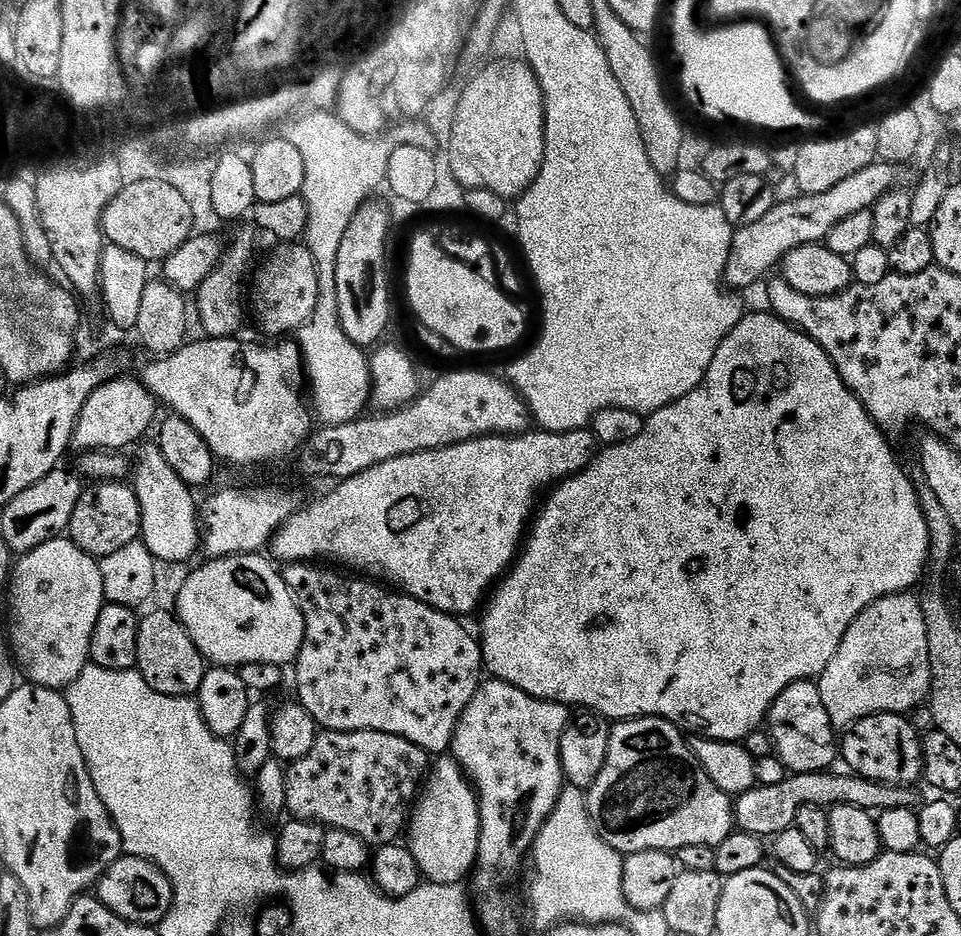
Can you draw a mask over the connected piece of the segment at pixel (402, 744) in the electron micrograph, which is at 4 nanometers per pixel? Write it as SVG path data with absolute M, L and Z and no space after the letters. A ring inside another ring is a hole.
M321 731L316 737L310 754L287 765L287 811L297 820L313 820L328 828L350 830L358 834L369 846L395 844L401 839L422 781L430 767L429 753L423 752L414 742L381 732L330 732Z

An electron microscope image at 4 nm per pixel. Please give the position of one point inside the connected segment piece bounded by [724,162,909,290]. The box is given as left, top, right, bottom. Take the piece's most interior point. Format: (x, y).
(755, 249)

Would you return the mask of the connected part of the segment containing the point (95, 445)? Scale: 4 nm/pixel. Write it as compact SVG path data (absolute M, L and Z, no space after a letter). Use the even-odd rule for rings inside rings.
M121 378L106 382L90 394L86 406L82 406L80 416L76 420L76 429L71 443L73 449L80 448L81 453L120 452L128 450L124 448L130 447L131 449L139 445L147 437L144 435L151 428L153 431L158 420L158 415L156 416L158 401L152 395L152 391L139 379L127 379Z

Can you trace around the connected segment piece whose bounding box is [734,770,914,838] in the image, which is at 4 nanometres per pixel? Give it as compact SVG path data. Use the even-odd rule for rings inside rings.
M835 771L798 772L789 775L778 786L757 786L746 794L735 797L734 824L739 831L749 832L761 838L777 836L782 830L793 827L796 812L800 808L830 809L839 804L858 806L873 814L888 808L912 808L913 789L895 784L879 784L853 774L835 776Z

